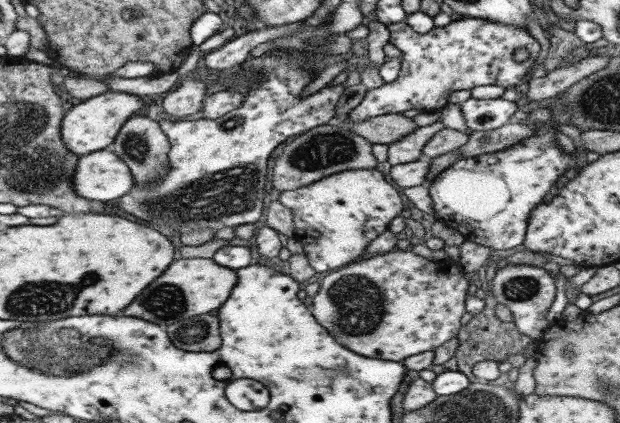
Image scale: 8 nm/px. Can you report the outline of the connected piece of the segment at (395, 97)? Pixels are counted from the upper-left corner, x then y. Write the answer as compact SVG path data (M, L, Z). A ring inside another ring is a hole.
M462 17L448 26L434 27L426 34L414 32L405 21L389 24L387 28L389 42L402 52L400 74L396 80L385 82L378 89L368 89L360 104L347 115L346 123L360 123L405 110L437 111L449 103L449 95L456 90L488 85L512 88L540 54L540 42L528 30L490 22L486 18ZM521 47L529 50L531 55L525 61L517 62L514 53Z

